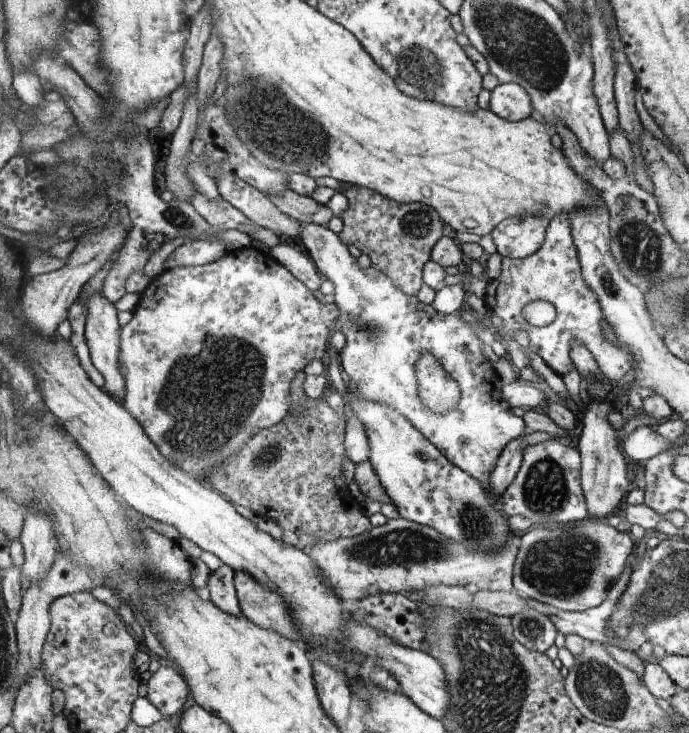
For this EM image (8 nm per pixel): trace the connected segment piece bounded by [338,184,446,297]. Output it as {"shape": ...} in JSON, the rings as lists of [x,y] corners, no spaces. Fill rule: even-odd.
{"shape":[[[361,184],[344,186],[342,193],[349,206],[339,215],[343,222],[343,229],[338,233],[341,240],[366,254],[371,266],[390,276],[403,292],[417,296],[424,283],[424,268],[432,259],[433,247],[445,234],[443,217],[433,206],[420,202],[400,203]]]}

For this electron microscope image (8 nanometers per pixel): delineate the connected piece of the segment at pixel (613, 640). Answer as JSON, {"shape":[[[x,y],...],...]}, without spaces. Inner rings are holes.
{"shape":[[[632,566],[625,567],[623,574],[617,578],[617,582],[609,588],[607,600],[601,602],[601,606],[586,610],[569,612],[544,603],[539,604],[539,610],[547,615],[565,636],[579,635],[589,642],[599,641],[601,643],[617,646],[625,649],[625,639],[616,634],[612,626],[613,612],[616,610],[619,598],[630,580]]]}

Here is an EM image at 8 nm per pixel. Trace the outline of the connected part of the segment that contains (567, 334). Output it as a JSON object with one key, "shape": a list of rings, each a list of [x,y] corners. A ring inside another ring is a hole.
{"shape":[[[562,212],[551,220],[546,242],[534,255],[524,259],[502,257],[501,276],[489,282],[483,299],[492,314],[499,316],[503,322],[499,334],[509,342],[514,340],[513,334],[517,334],[517,330],[524,330],[528,334],[529,347],[544,358],[559,376],[575,367],[570,352],[572,342],[577,339],[589,347],[607,378],[630,380],[634,368],[632,354],[619,344],[613,346],[603,336],[603,322],[606,318],[598,294],[595,294],[583,276],[570,215]],[[536,300],[546,300],[556,306],[557,316],[553,324],[536,327],[524,317],[524,308]]]}

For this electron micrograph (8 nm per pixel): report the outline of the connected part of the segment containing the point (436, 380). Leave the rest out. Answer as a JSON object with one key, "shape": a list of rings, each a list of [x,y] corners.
{"shape":[[[427,353],[415,364],[419,398],[431,415],[445,416],[456,409],[460,400],[455,380],[445,373],[433,354]]]}

